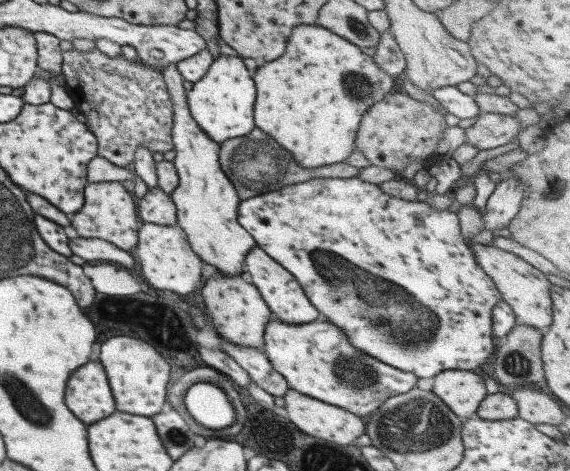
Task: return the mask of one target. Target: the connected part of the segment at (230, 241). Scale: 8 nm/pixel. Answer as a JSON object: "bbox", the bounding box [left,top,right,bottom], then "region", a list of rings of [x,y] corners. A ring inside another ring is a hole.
{"bbox":[159,64,255,276],"region":[[[175,64],[164,65],[159,68],[169,98],[172,104],[172,127],[171,142],[173,143],[174,159],[171,161],[177,173],[177,186],[169,194],[170,201],[176,206],[176,225],[183,229],[187,235],[189,246],[193,253],[198,256],[202,262],[214,265],[218,271],[227,276],[235,276],[244,273],[244,256],[255,246],[252,236],[236,221],[237,207],[239,204],[236,191],[232,182],[226,177],[226,174],[219,166],[219,150],[222,145],[212,141],[210,137],[203,132],[194,118],[190,115],[187,106],[187,91],[182,88],[182,76],[176,71]]]}

